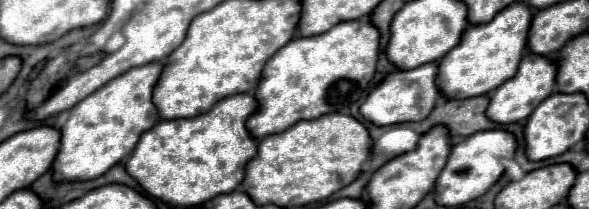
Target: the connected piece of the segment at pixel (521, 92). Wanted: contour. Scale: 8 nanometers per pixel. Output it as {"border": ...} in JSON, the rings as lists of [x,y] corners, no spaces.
{"border":[[[527,53],[519,63],[517,75],[507,83],[503,83],[501,87],[497,87],[495,91],[491,91],[491,107],[487,107],[487,117],[503,125],[523,121],[553,91],[555,91],[555,61],[545,55]]]}

